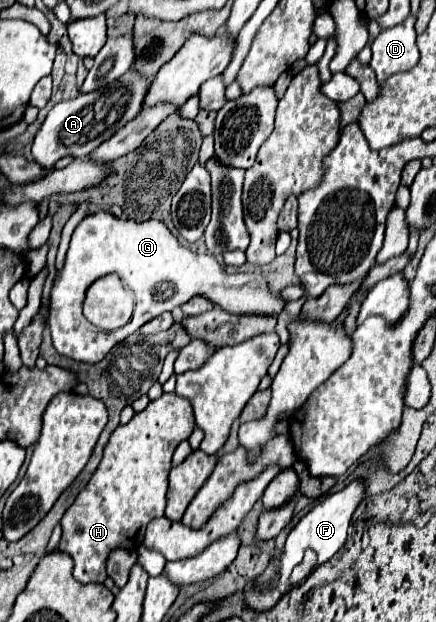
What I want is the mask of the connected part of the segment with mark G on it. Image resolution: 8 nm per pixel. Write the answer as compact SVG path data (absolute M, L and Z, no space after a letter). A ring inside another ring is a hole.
M100 209L100 211L84 217L84 221L74 229L72 239L70 239L70 247L68 247L68 253L66 253L66 259L64 259L64 267L54 277L48 316L50 331L52 331L52 343L54 343L54 347L56 347L56 351L60 355L72 357L76 361L96 363L96 361L104 359L104 355L116 343L120 343L122 339L126 339L128 335L138 331L144 323L148 323L150 319L158 317L164 311L172 311L174 307L184 305L194 295L204 295L212 303L220 305L222 309L226 309L230 313L238 313L238 315L240 313L278 315L282 311L282 307L284 307L284 301L268 291L268 285L266 285L266 281L260 275L256 275L256 273L234 273L234 275L228 275L226 271L222 271L220 263L212 255L198 255L198 253L182 247L178 243L178 239L168 231L164 221L158 221L158 219L148 219L148 221L118 219L110 211L102 211ZM110 273L116 273L134 291L136 309L134 309L134 315L128 321L128 325L124 325L124 327L120 327L116 331L102 331L102 329L98 329L98 327L88 323L88 319L82 313L82 303L84 303L84 295L86 295L88 287L96 279L100 279L104 275L110 275Z

